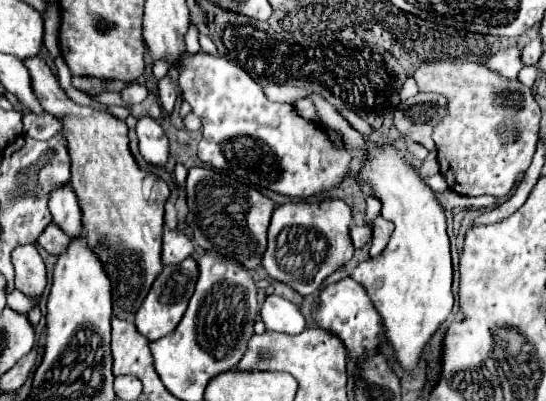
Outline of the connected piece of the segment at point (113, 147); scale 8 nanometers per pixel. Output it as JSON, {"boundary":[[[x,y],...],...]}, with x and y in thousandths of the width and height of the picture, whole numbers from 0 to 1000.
{"boundary":[[[75,142],[42,152],[57,182],[57,217],[79,272],[115,297],[115,327],[130,387],[130,466],[145,486],[152,531],[152,571],[159,616],[189,651],[189,671],[203,701],[207,786],[244,800],[247,771],[258,761],[288,681],[295,676],[295,581],[299,511],[310,491],[306,456],[266,431],[236,377],[233,312],[196,277],[137,262],[123,247]]]}

